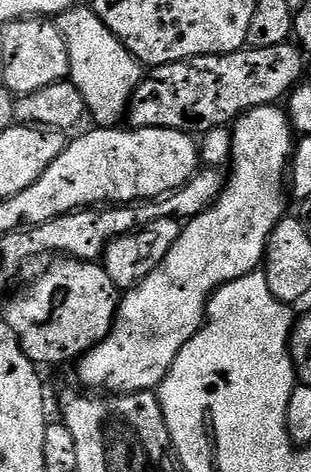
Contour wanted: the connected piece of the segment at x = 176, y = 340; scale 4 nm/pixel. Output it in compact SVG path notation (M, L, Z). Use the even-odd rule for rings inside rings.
M273 105L250 109L231 124L230 130L232 176L227 176L224 190L211 207L207 207L201 215L193 215L181 226L178 241L174 243L174 249L170 249L162 265L158 265L158 269L154 269L154 273L150 273L150 277L143 279L136 287L123 292L118 318L111 333L78 360L80 379L85 383L85 388L121 395L132 395L135 391L155 392L170 373L182 345L193 339L204 326L208 303L212 300L213 293L238 277L246 277L263 264L270 237L286 215L284 206L289 199L286 194L286 180L294 158L294 128L287 110L283 106Z

